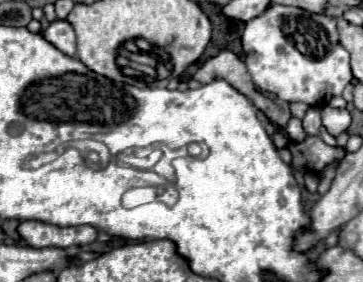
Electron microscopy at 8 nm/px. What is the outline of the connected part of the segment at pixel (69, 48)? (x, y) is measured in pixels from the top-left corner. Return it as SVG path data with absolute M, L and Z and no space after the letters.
M54 20L48 24L48 28L42 34L50 44L54 44L58 50L66 52L68 56L76 54L76 38L74 38L74 30L72 30L70 22Z

